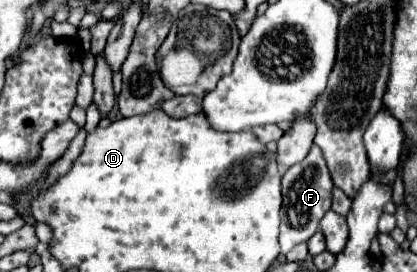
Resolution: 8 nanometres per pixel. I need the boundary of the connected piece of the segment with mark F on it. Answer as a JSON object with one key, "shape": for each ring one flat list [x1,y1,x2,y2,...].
{"shape":[[317,145,311,147,309,155,287,169,283,175,283,207,281,207,281,253,287,255,295,245,309,241,319,231,319,221,323,215,331,209,331,193,333,193,333,181,327,169,327,163,321,155,321,149]]}

